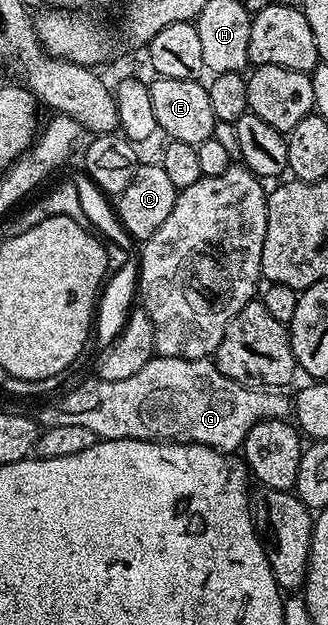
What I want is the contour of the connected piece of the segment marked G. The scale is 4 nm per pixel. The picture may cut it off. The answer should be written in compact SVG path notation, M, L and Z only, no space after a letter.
M154 356L148 363L144 363L144 367L140 367L140 371L136 371L136 375L131 375L129 379L116 379L115 381L99 381L97 379L91 379L91 381L82 381L79 383L75 389L70 389L67 391L63 397L58 397L55 401L50 401L47 403L46 406L43 407L39 413L36 413L36 420L39 426L42 427L49 427L52 425L59 425L60 427L88 427L88 431L92 431L93 433L98 436L100 439L105 439L111 441L112 439L140 439L141 441L176 441L179 445L207 445L208 447L212 447L213 449L220 450L221 453L230 455L233 454L235 451L241 450L242 444L244 443L244 439L248 435L248 431L252 431L252 427L256 427L256 423L260 423L261 421L267 421L268 419L272 419L275 417L276 419L280 419L281 421L287 420L291 416L292 413L292 401L291 398L288 396L285 397L285 392L279 391L277 388L274 387L247 387L239 383L239 381L233 381L232 379L228 379L221 371L218 370L217 364L213 360L210 359L188 359L187 357L160 357Z

